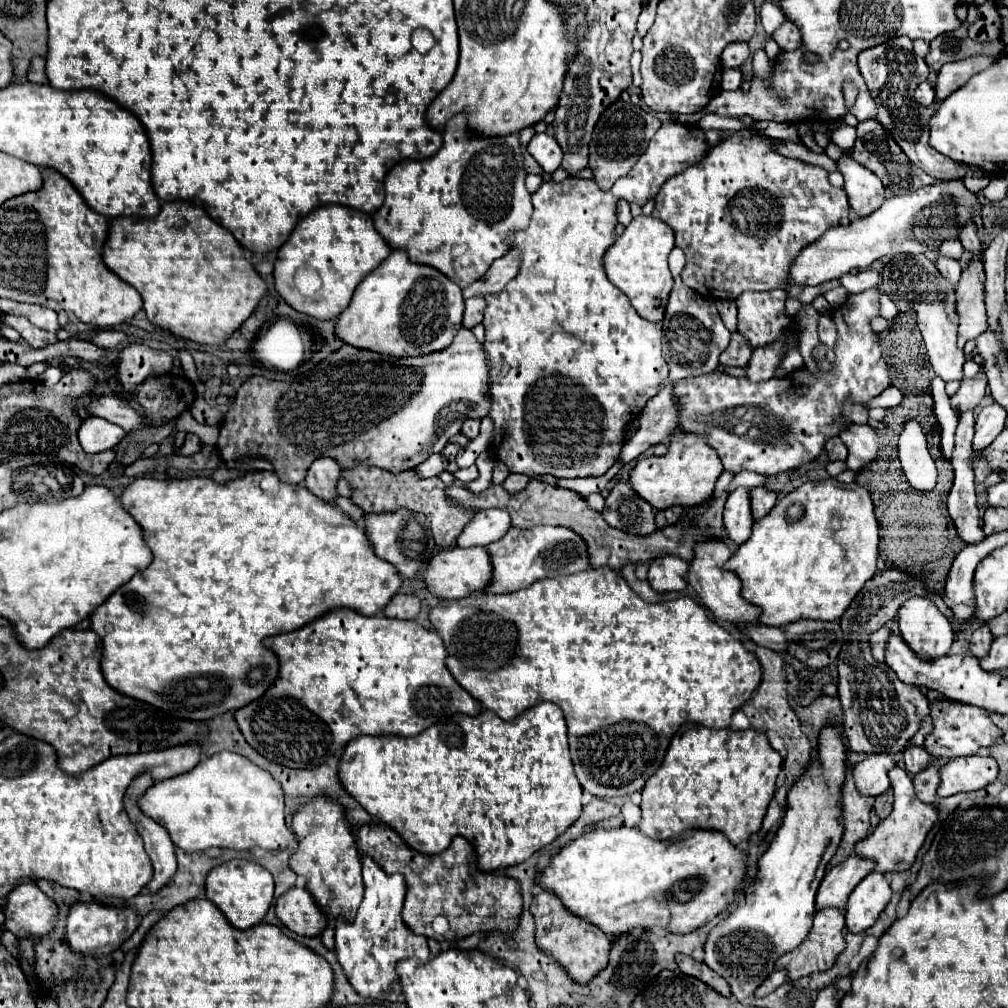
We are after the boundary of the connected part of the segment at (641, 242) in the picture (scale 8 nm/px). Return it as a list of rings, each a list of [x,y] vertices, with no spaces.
[[[633,217],[633,221],[625,227],[625,231],[617,237],[615,245],[605,253],[603,267],[609,281],[623,291],[633,309],[647,321],[659,323],[665,317],[665,305],[669,301],[669,293],[673,289],[673,277],[667,265],[667,257],[675,247],[673,229],[653,217]]]

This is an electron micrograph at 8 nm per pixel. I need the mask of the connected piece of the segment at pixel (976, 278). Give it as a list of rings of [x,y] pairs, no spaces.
[[[973,257],[963,269],[961,281],[957,285],[957,313],[959,313],[959,337],[977,339],[987,331],[985,303],[983,303],[983,259]]]

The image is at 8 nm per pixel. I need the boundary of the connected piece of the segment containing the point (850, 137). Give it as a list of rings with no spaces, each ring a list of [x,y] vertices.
[[[843,125],[837,131],[833,131],[833,143],[843,150],[850,150],[855,143],[855,127]]]

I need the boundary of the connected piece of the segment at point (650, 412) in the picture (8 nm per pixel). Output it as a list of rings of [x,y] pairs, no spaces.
[[[671,385],[649,399],[647,407],[639,415],[639,421],[641,429],[621,449],[621,465],[641,457],[649,447],[657,443],[669,443],[669,437],[677,427],[677,409],[671,397]]]

